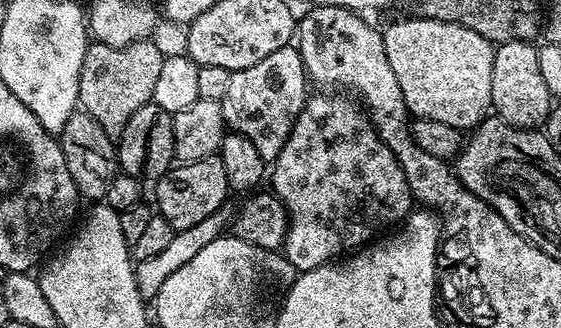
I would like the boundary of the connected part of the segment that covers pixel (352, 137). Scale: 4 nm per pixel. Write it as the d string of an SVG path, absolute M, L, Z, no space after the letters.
M335 94L319 95L323 96L308 95L281 154L273 161L272 168L275 169L269 172L270 187L287 211L287 236L283 239L281 252L295 267L296 273L330 264L336 258L364 247L374 241L377 234L406 221L413 208L405 174L389 146L385 146L375 133L366 111L354 99L331 96Z

